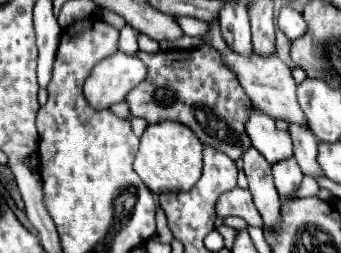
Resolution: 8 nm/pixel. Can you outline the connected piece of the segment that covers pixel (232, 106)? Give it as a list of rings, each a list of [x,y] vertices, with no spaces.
[[[208,46],[194,50],[160,50],[156,54],[138,50],[136,56],[146,64],[148,78],[126,96],[132,116],[144,118],[148,124],[172,120],[190,126],[202,144],[224,152],[232,160],[238,160],[244,150],[250,148],[248,136],[244,134],[244,114],[248,114],[250,98],[214,50],[208,50]]]

